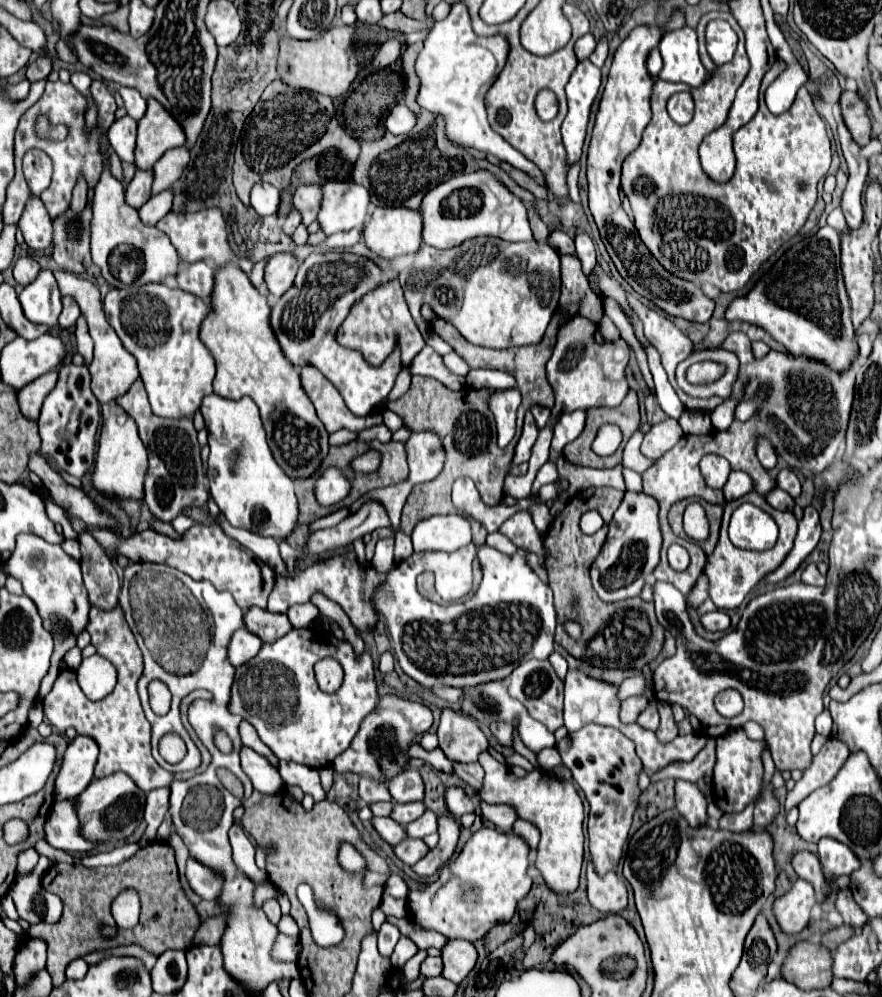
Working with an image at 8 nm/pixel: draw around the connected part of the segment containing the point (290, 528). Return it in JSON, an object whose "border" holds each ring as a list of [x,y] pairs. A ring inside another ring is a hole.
{"border":[[[210,394],[200,412],[208,428],[209,491],[224,518],[236,528],[286,540],[298,528],[298,502],[292,480],[272,458],[258,406],[250,398],[234,402]]]}

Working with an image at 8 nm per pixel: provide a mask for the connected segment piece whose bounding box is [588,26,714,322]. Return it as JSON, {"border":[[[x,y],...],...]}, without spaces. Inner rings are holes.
{"border":[[[636,26],[628,38],[618,46],[614,54],[614,62],[608,74],[608,82],[600,100],[600,110],[596,116],[596,124],[592,130],[592,140],[588,148],[588,198],[590,212],[600,230],[602,242],[616,264],[620,276],[644,298],[652,300],[658,308],[662,308],[670,316],[680,316],[690,322],[708,322],[714,310],[714,302],[700,292],[700,286],[692,282],[684,282],[672,274],[668,274],[656,258],[648,252],[648,248],[640,242],[632,220],[622,210],[620,202],[620,166],[624,158],[636,150],[642,140],[642,132],[652,120],[650,96],[654,88],[654,78],[646,68],[646,60],[654,48],[658,48],[666,28],[658,26]]]}

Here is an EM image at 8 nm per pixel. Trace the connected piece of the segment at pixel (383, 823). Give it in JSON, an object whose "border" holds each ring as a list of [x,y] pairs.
{"border":[[[372,818],[372,824],[378,830],[378,834],[392,846],[396,846],[398,842],[402,842],[406,838],[404,826],[394,822],[392,818]]]}

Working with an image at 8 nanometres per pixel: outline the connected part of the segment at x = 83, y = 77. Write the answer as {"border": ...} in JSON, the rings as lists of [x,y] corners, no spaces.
{"border":[[[72,72],[72,80],[70,82],[78,88],[78,92],[82,92],[84,96],[88,96],[88,88],[90,88],[92,78],[86,72]]]}

